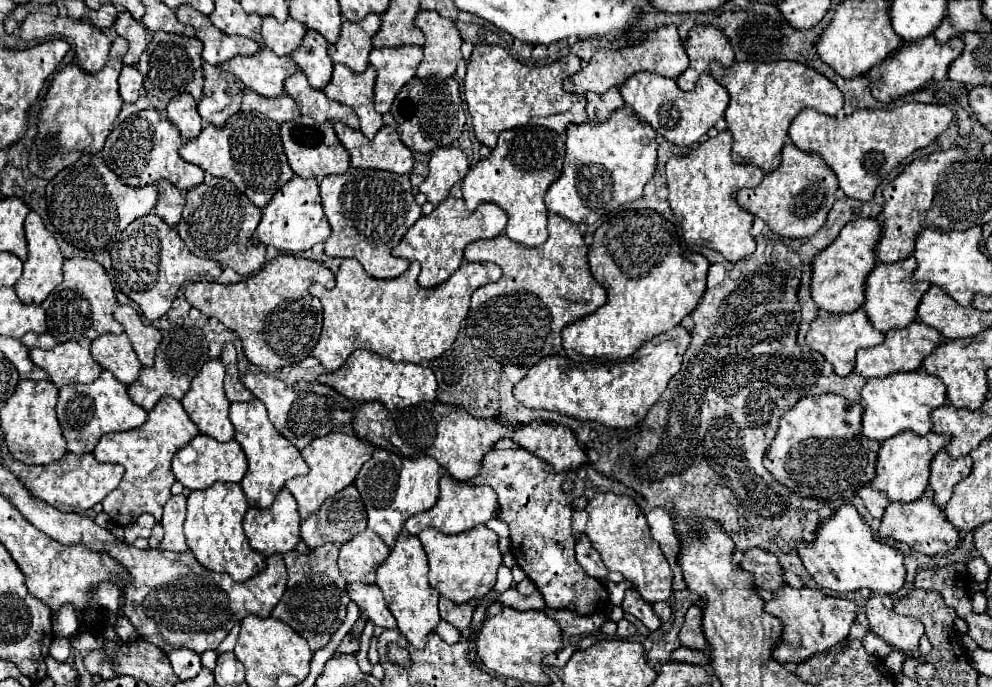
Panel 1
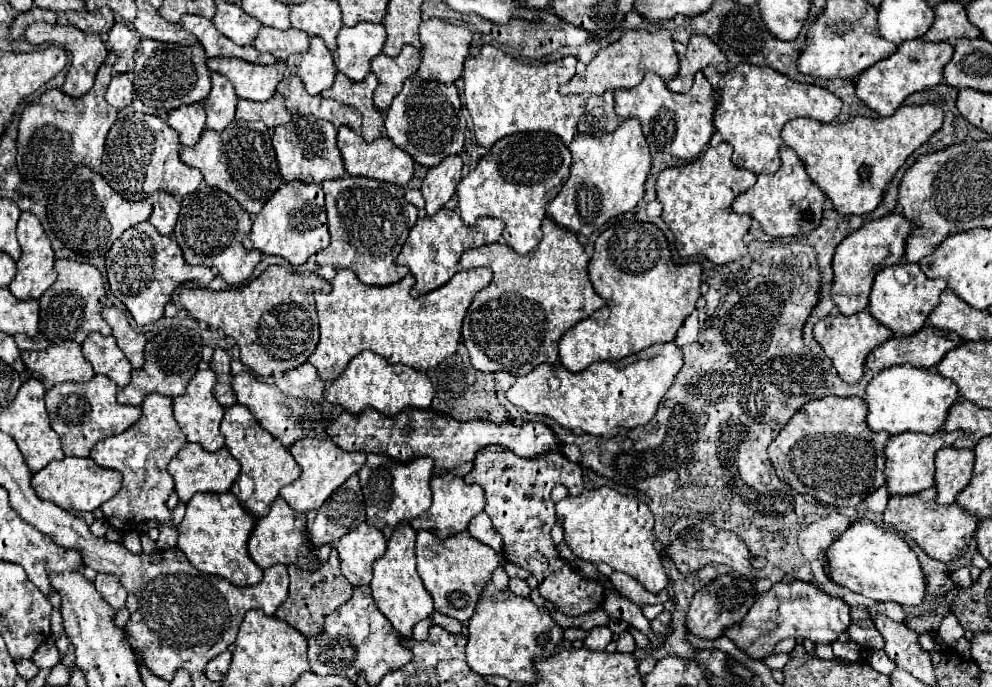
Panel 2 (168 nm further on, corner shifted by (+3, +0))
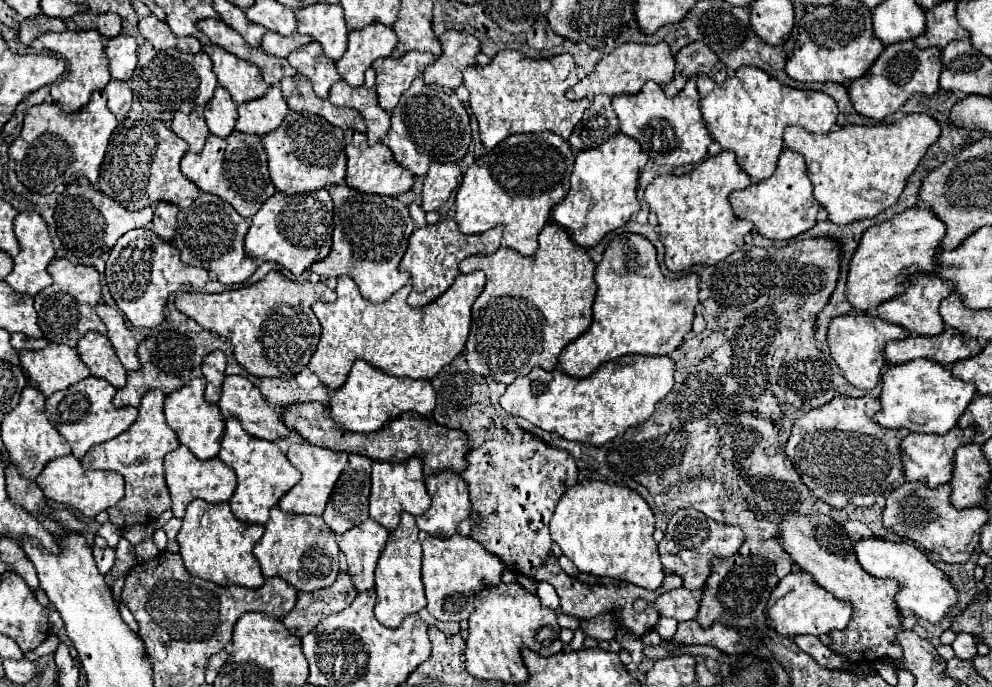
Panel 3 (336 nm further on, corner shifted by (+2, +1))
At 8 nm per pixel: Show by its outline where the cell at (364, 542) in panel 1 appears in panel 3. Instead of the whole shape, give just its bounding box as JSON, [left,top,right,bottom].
[339,518,389,592]

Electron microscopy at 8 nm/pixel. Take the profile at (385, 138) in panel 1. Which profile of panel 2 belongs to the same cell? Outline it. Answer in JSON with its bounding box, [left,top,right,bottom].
[338,127,414,185]

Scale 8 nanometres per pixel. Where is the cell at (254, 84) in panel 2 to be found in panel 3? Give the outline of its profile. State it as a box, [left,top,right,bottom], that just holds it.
[207,46,269,104]

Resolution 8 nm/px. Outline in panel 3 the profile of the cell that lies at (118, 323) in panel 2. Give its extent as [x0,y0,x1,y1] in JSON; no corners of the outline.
[97,304,141,370]

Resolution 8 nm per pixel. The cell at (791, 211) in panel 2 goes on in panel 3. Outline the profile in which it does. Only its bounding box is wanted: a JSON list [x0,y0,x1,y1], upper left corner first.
[729,148,821,240]

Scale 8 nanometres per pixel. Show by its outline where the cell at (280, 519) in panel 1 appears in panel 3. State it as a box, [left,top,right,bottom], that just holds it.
[253,506,339,592]

